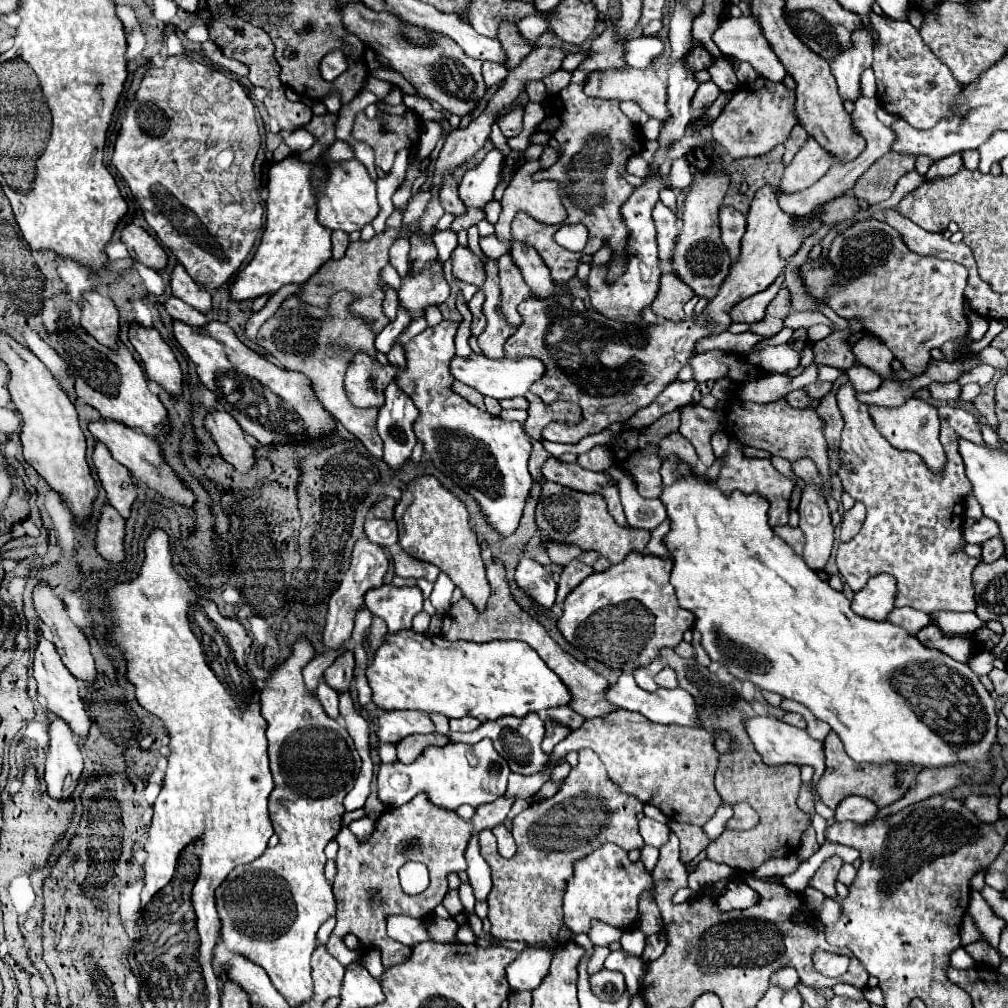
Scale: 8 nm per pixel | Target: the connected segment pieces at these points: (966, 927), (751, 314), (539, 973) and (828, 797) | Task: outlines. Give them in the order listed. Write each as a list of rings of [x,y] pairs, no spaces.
[[[969,913],[963,917],[963,923],[961,923],[961,941],[963,941],[963,945],[975,943],[975,941],[985,941],[985,937],[981,937],[979,927],[975,925],[975,921]]]
[[[779,275],[779,279],[775,279],[775,283],[771,283],[771,287],[767,287],[767,291],[751,295],[745,301],[735,305],[729,312],[732,321],[735,323],[757,323],[757,321],[761,321],[765,317],[765,307],[777,295],[781,285],[783,285],[783,275]]]
[[[525,947],[507,967],[507,983],[513,991],[535,991],[535,987],[539,987],[541,979],[547,975],[547,967],[547,951]]]
[[[829,733],[823,745],[825,745],[827,769],[817,783],[817,791],[823,799],[823,803],[833,807],[833,809],[847,795],[861,795],[861,797],[871,799],[877,807],[887,807],[887,805],[899,801],[907,793],[911,783],[915,781],[917,771],[905,771],[905,767],[897,767],[895,763],[885,763],[883,767],[875,767],[875,765],[873,767],[863,767],[863,763],[855,763],[851,757],[847,757],[841,739],[835,733]]]

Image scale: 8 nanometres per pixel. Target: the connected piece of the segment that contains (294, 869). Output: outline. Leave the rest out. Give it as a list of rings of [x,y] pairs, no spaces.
[[[299,639],[285,661],[283,667],[273,671],[265,679],[265,691],[261,693],[261,715],[267,721],[267,741],[269,741],[269,765],[275,781],[275,789],[269,795],[269,813],[279,837],[279,845],[267,849],[259,859],[249,865],[239,865],[227,875],[225,885],[215,891],[217,911],[221,917],[219,937],[229,951],[247,955],[253,963],[261,965],[277,991],[291,1003],[303,1003],[311,999],[313,981],[311,981],[311,955],[315,949],[315,937],[321,923],[335,913],[335,897],[331,883],[325,879],[325,847],[341,829],[343,815],[343,797],[351,791],[359,771],[361,757],[355,749],[353,739],[347,729],[341,727],[335,719],[329,719],[321,703],[307,695],[303,685],[301,669],[313,659],[315,651],[311,643]]]

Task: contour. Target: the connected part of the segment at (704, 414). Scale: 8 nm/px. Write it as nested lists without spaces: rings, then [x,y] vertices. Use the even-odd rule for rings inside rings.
[[[685,405],[681,407],[683,419],[679,431],[695,445],[699,461],[709,467],[715,461],[713,449],[709,445],[711,435],[725,425],[725,415],[723,413],[713,413],[701,405]]]

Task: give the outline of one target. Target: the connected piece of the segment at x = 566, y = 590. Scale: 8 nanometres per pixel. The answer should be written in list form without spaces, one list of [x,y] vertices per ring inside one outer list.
[[[579,561],[567,563],[561,577],[559,577],[559,589],[557,589],[557,601],[555,603],[561,605],[563,599],[591,573],[593,573],[593,567],[589,567],[589,565],[583,565]]]

